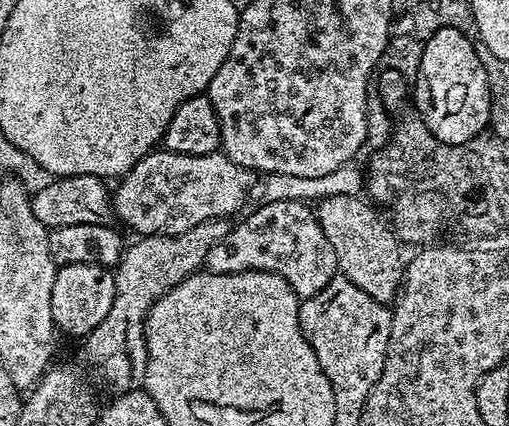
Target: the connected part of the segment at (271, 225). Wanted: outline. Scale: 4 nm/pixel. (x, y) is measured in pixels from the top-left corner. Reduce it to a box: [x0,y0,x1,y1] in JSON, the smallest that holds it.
[204,201,338,300]

